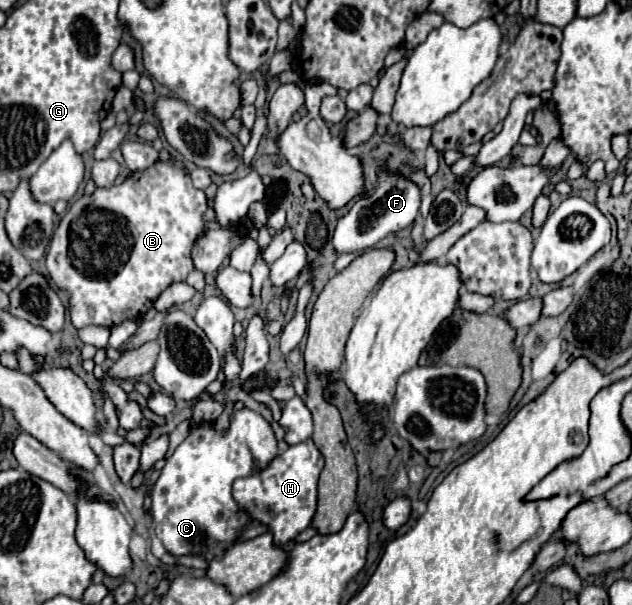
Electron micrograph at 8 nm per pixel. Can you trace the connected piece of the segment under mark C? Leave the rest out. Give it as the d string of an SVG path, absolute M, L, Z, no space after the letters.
M250 409L236 411L230 429L226 433L216 433L210 423L200 423L190 429L190 435L178 445L174 455L166 459L164 469L152 489L152 519L156 523L154 533L162 541L164 549L176 557L180 555L198 555L206 561L212 557L222 557L222 553L236 541L240 529L250 523L250 517L238 509L236 501L232 499L232 483L238 477L248 477L254 469L254 459L260 461L260 467L268 465L272 457L276 457L276 437L268 421Z

